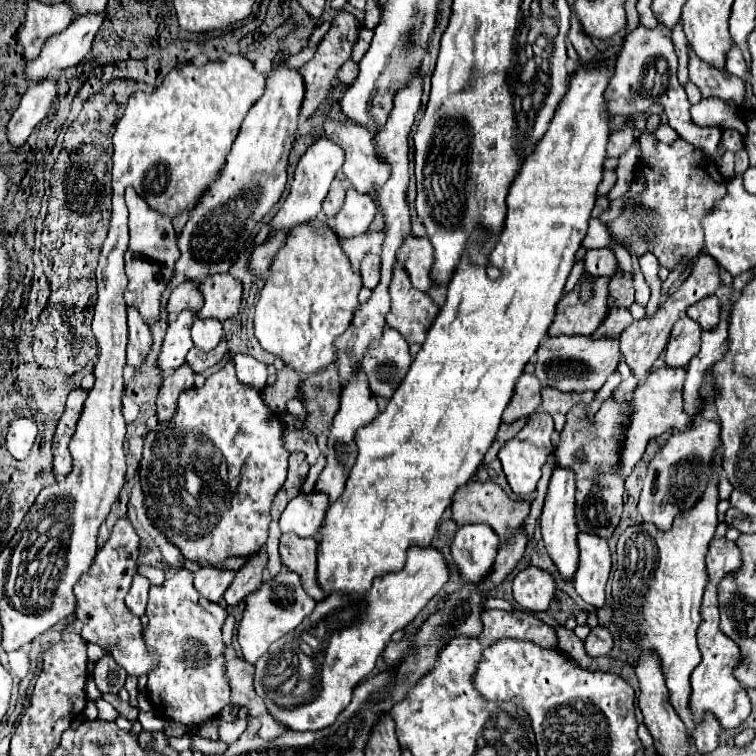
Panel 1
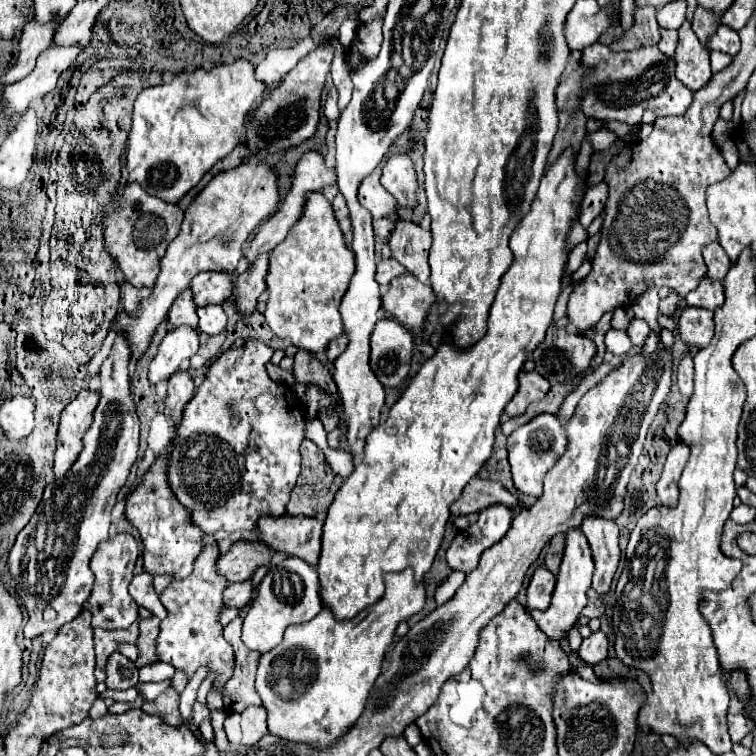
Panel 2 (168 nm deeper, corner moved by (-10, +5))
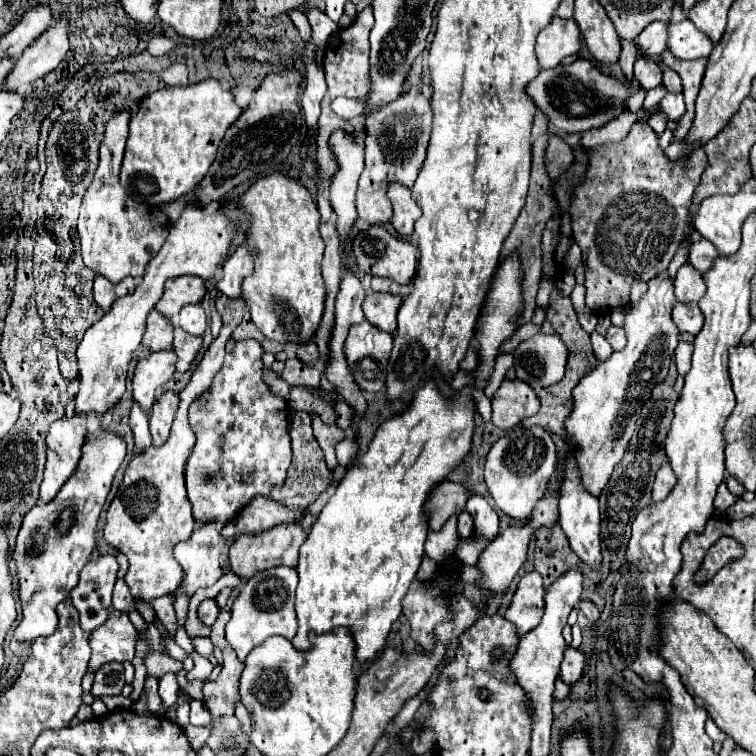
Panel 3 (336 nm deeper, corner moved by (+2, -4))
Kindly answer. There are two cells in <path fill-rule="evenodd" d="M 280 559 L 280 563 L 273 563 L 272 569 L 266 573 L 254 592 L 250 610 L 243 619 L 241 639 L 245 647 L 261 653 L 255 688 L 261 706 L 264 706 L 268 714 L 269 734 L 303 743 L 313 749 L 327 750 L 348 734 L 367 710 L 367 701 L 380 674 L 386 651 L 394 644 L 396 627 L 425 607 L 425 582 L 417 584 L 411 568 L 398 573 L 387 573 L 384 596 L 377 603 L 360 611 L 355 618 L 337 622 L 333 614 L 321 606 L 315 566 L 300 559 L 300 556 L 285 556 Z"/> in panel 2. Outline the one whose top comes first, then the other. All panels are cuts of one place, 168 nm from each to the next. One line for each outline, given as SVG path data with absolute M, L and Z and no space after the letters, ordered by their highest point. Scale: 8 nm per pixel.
M285 556L280 559L282 561L274 562L272 569L258 585L250 602L250 610L243 619L242 642L245 647L258 653L266 653L280 645L289 626L307 623L323 609L315 566L300 559L300 556Z
M413 569L385 576L384 596L355 618L337 622L325 608L311 621L287 628L280 645L261 653L255 688L268 714L269 734L317 750L335 746L367 710L376 678L400 622L425 606L425 582L416 583Z

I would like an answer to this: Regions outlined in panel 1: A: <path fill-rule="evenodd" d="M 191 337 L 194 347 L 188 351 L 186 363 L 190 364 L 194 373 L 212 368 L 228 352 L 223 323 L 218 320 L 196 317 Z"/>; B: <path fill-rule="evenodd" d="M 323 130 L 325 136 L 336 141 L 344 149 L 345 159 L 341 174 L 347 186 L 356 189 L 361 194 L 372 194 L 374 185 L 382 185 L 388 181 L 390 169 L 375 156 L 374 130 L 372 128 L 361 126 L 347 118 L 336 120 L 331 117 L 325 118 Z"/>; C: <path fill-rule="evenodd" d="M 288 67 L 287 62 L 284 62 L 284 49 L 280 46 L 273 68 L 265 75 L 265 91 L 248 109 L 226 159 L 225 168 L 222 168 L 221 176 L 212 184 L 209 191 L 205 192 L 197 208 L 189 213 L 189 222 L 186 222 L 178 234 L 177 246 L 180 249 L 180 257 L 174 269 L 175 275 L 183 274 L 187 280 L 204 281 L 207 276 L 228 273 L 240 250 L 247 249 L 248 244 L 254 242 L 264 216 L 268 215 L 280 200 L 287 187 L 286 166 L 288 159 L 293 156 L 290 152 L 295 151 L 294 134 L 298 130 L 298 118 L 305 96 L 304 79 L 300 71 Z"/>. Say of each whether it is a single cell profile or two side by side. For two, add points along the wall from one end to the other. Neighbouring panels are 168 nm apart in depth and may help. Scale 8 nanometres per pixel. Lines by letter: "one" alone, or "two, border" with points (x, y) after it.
A: two, border (223, 337), (210, 351), (204, 351), (194, 346)
B: one
C: one

